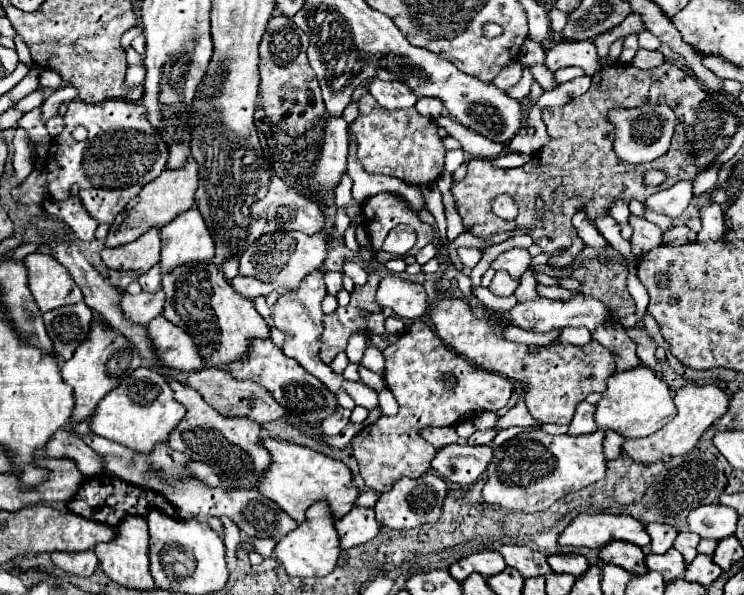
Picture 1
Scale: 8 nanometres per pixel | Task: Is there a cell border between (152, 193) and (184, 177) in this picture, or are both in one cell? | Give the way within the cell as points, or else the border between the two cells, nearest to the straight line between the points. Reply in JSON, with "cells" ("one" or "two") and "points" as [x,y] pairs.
{"cells":"one","points":[[181,181]]}

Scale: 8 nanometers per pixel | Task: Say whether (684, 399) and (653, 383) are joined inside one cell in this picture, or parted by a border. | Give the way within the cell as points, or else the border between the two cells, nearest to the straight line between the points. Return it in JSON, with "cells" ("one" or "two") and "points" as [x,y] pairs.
{"cells":"two","points":[[626,439],[650,436],[671,422],[676,416],[673,394]]}

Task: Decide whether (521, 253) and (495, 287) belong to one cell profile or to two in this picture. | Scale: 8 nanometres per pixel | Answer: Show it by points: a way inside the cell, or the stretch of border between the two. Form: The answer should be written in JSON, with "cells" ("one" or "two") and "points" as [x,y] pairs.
{"cells":"two","points":[[496,271],[507,271],[509,273],[509,276],[512,279],[515,279],[518,283]]}

